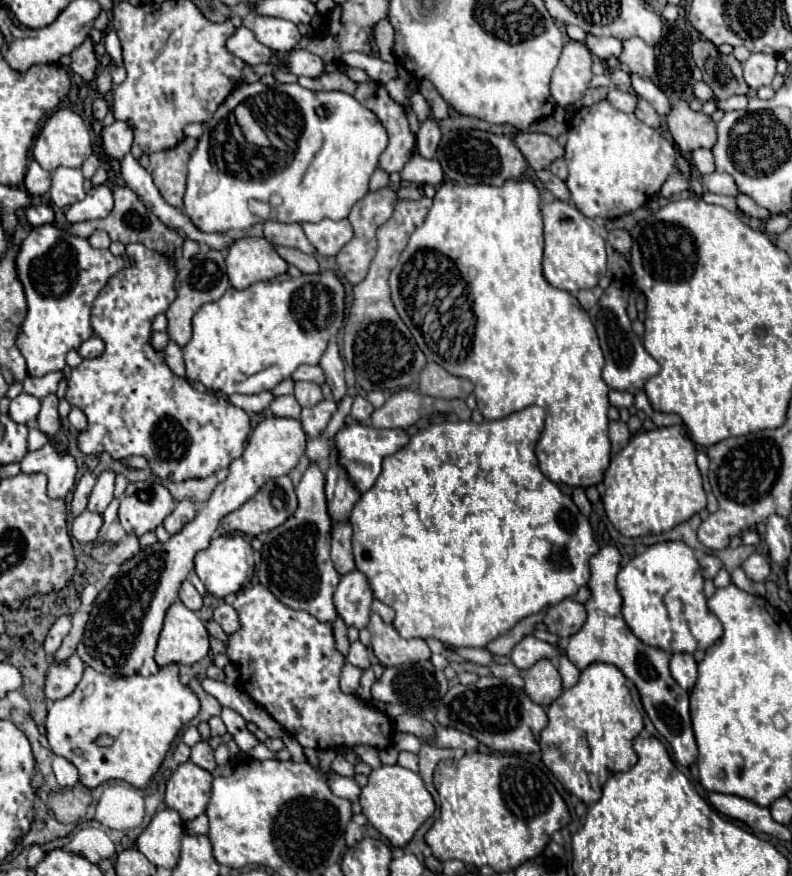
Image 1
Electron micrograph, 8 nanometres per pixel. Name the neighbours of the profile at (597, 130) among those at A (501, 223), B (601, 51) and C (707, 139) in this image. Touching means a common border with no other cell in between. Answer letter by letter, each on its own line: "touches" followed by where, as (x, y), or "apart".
A: apart
B: apart
C: touches (674, 144)

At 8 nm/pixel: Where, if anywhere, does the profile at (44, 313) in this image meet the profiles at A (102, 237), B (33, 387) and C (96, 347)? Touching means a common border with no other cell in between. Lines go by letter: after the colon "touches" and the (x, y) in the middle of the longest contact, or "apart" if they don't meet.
A: touches (94, 246)
B: touches (45, 374)
C: touches (84, 340)

